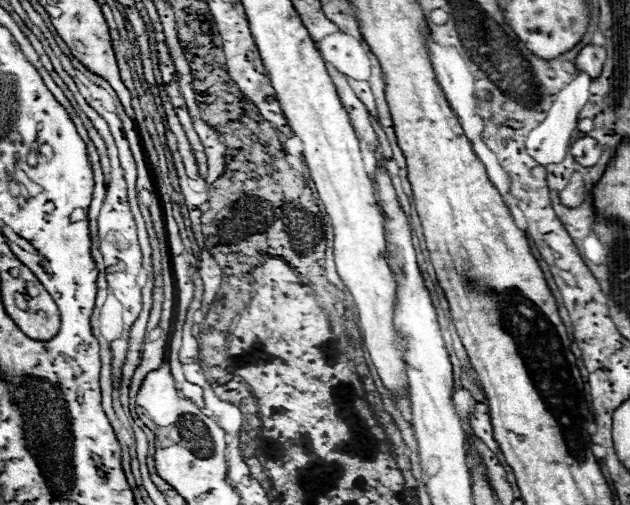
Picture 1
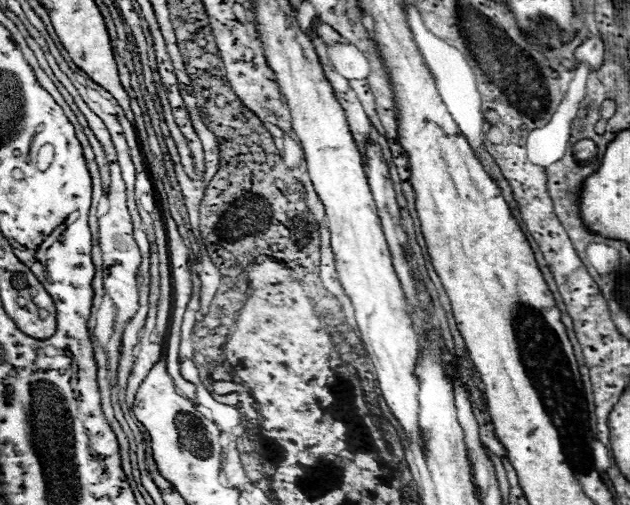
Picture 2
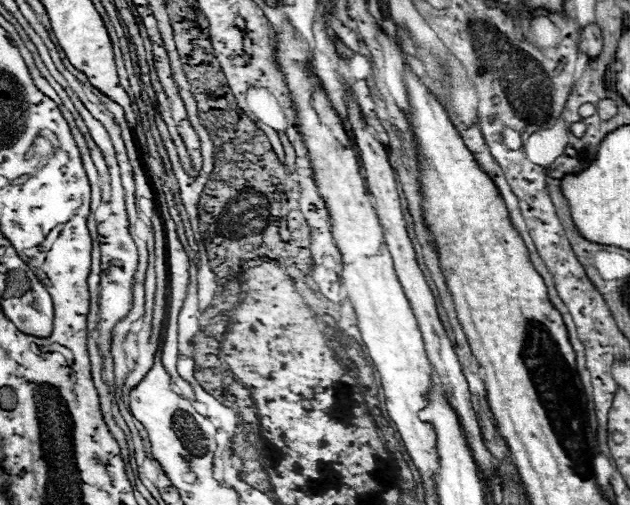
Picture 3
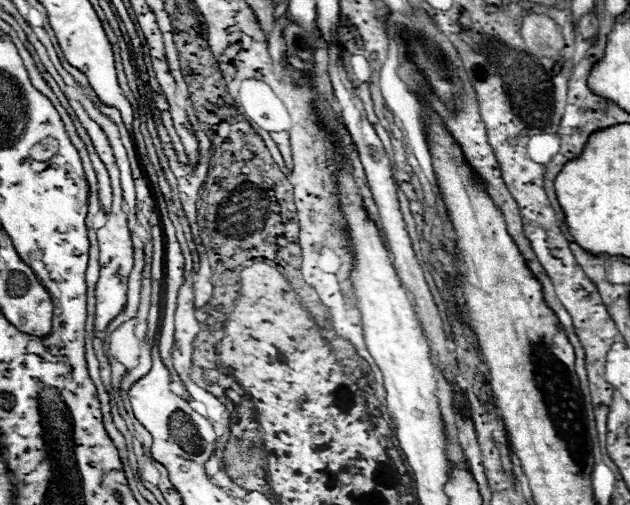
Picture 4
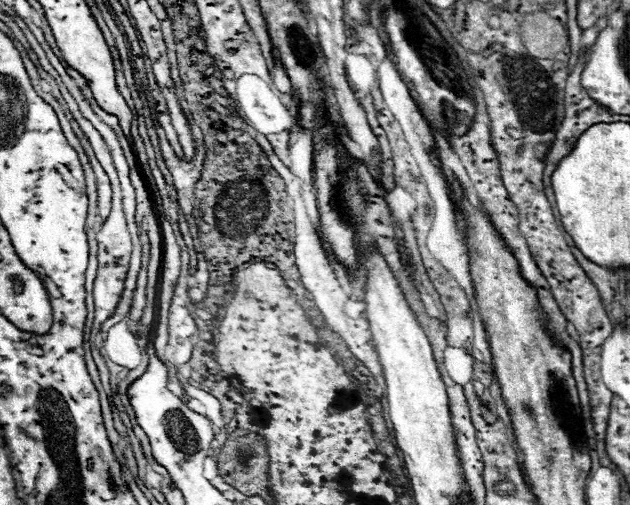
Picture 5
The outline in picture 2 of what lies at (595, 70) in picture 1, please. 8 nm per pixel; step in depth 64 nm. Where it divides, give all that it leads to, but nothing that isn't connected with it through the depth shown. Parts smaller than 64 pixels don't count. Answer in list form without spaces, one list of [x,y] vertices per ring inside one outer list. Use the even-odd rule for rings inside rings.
[[[592,36],[592,38],[588,38],[584,44],[580,44],[576,48],[574,56],[576,56],[578,64],[586,62],[592,70],[598,70],[600,64],[602,64],[602,60],[604,60],[604,44],[602,44],[600,38]]]

